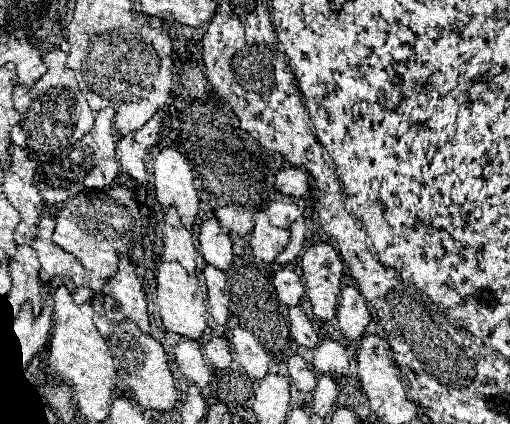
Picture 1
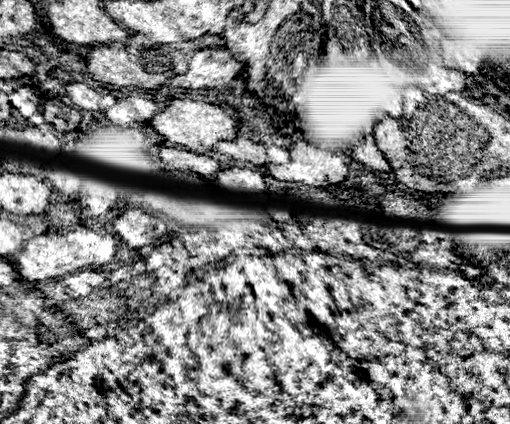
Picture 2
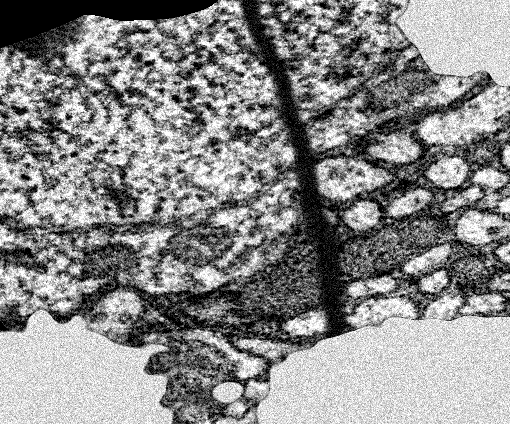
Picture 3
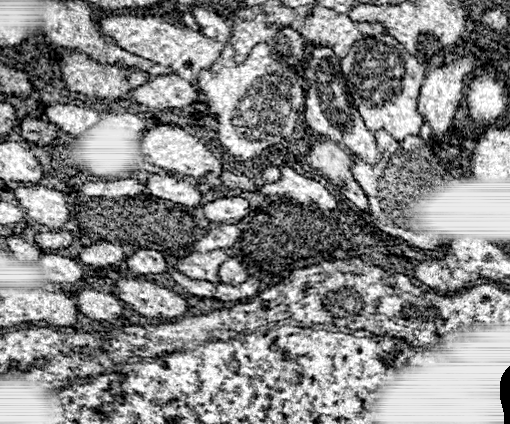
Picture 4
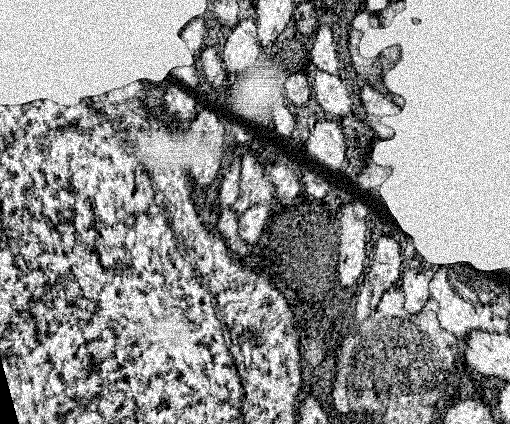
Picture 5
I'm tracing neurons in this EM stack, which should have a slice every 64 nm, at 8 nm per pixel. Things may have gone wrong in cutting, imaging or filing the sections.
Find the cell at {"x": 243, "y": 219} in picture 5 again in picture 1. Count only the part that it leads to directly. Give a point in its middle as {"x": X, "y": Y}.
{"x": 283, "y": 213}

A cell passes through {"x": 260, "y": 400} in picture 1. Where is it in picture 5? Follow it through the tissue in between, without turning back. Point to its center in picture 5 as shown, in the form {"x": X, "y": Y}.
{"x": 242, "y": 50}

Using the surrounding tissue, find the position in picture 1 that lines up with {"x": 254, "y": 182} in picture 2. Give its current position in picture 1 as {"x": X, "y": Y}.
{"x": 209, "y": 226}

